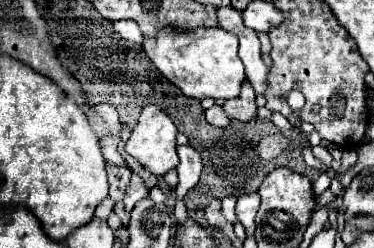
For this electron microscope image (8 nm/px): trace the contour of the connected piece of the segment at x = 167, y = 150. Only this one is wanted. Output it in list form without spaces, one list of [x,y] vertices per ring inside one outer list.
[[[150,104],[142,110],[138,124],[132,128],[126,152],[152,174],[164,176],[178,166],[176,134],[178,130],[170,116],[162,108]]]

